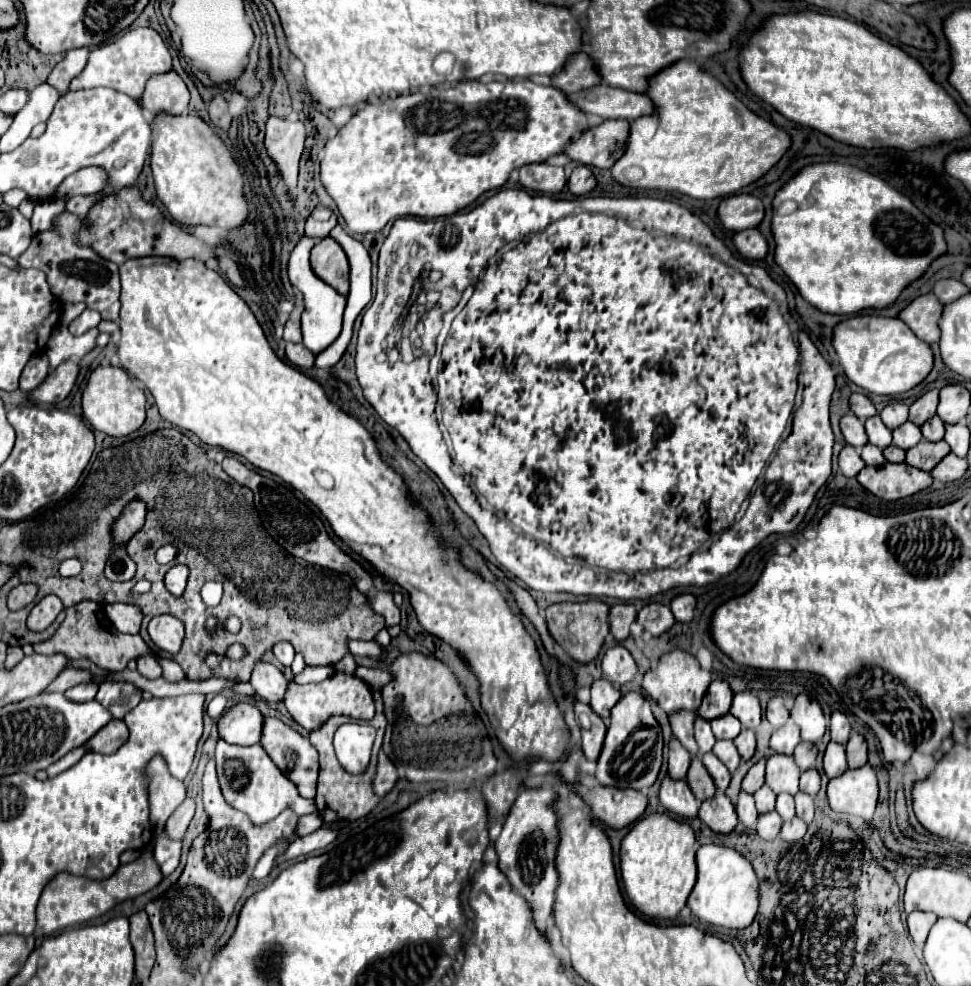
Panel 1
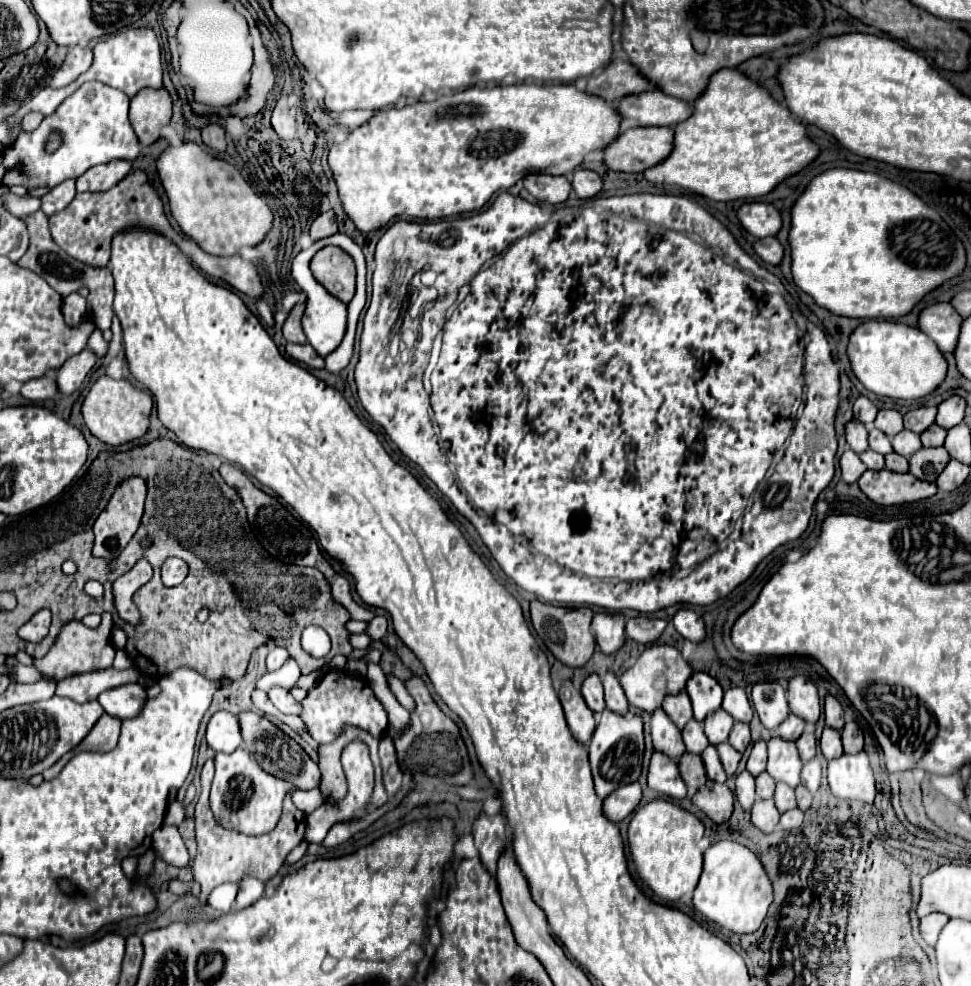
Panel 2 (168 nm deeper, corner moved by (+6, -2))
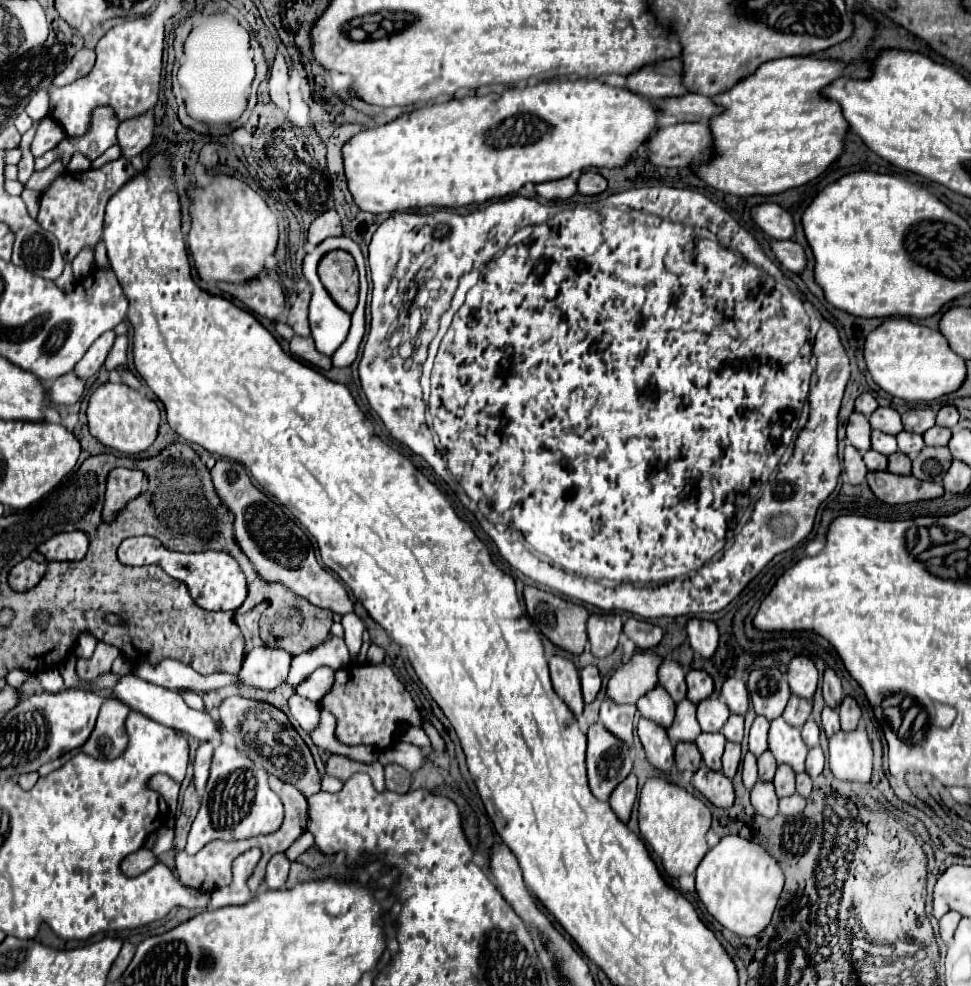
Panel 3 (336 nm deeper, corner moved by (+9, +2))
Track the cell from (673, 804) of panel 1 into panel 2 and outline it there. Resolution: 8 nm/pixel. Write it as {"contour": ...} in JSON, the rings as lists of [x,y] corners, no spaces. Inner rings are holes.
{"contour":[[[654,750],[648,766],[648,786],[676,800],[686,798],[686,784],[680,778],[676,760],[658,750]]]}

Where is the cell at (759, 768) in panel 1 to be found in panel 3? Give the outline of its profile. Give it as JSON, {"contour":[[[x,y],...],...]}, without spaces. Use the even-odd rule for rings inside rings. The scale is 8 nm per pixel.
{"contour":[[[757,716],[749,732],[749,752],[755,754],[757,758],[767,750],[767,732],[769,732],[769,722]]]}

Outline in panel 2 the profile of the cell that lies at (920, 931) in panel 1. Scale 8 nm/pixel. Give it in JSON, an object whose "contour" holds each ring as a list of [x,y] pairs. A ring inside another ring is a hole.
{"contour":[[[930,914],[920,918],[920,936],[928,946],[934,946],[938,942],[938,934],[942,930],[942,926],[948,922],[950,918],[946,914]]]}

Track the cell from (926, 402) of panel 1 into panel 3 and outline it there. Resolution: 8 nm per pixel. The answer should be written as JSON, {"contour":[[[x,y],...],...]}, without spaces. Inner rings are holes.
{"contour":[[[913,408],[903,414],[903,426],[907,432],[925,434],[931,426],[935,426],[935,412],[931,408]]]}

